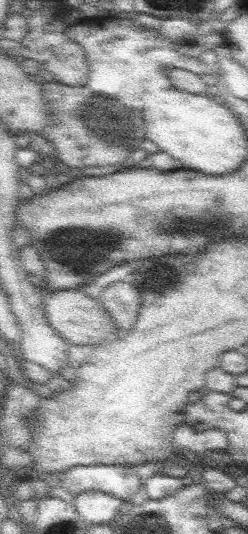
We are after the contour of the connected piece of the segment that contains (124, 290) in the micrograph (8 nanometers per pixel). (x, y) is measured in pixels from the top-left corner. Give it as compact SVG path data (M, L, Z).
M131 279L109 285L101 301L121 333L127 333L135 325L142 302L141 291Z

